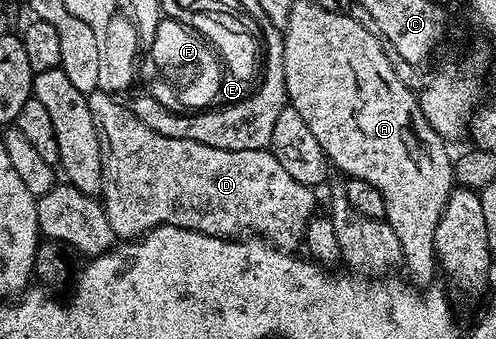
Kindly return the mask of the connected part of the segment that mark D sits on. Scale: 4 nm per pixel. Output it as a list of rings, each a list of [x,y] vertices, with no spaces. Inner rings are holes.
[[[93,91],[87,94],[90,115],[96,124],[96,130],[100,136],[100,150],[102,151],[102,175],[104,176],[104,191],[102,194],[102,204],[106,215],[110,219],[110,227],[120,239],[139,239],[151,229],[157,229],[160,225],[173,225],[189,229],[195,233],[205,233],[211,237],[222,237],[225,239],[240,239],[245,235],[259,235],[263,240],[273,244],[277,249],[285,251],[296,251],[301,248],[304,232],[308,226],[308,221],[317,212],[316,197],[313,186],[298,183],[298,179],[293,179],[284,170],[282,163],[274,159],[274,155],[268,149],[251,149],[250,151],[230,151],[222,147],[210,147],[206,143],[198,143],[194,139],[174,139],[170,135],[162,135],[142,123],[138,115],[134,115],[128,110],[127,104],[123,100],[117,99],[107,91]]]

